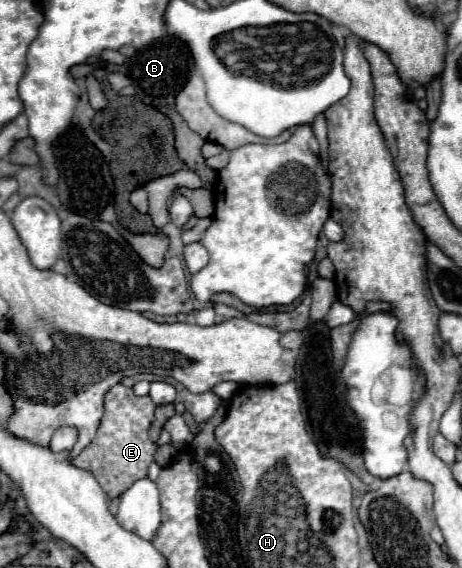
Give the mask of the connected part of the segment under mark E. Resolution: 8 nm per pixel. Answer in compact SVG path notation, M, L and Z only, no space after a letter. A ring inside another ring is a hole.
M117 384L107 390L103 408L105 414L93 442L77 458L73 458L73 466L89 470L99 482L99 486L105 490L107 498L115 500L125 490L129 490L133 482L145 478L149 466L155 462L157 444L149 438L155 404L149 396L137 396L131 388Z

